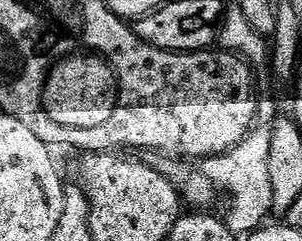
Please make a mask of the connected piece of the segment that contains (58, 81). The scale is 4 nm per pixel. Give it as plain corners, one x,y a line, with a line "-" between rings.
80,52
61,59
49,71
44,86
44,107
50,118
63,127
98,128
113,116
118,94
115,67
101,55

